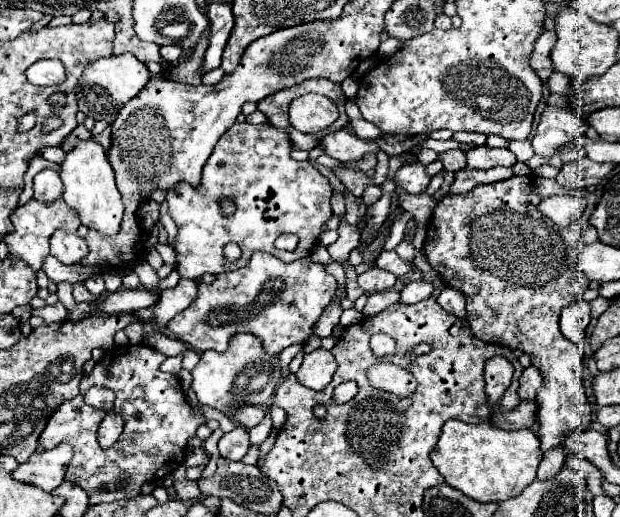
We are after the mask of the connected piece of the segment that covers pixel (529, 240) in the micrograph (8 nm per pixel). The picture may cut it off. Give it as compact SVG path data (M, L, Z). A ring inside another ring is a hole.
M524 175L490 185L478 185L464 195L448 195L436 205L424 241L424 255L430 267L438 271L444 285L462 291L468 299L466 311L472 333L484 343L500 343L510 349L522 349L532 357L532 367L542 373L544 381L536 395L542 451L558 447L562 433L582 431L592 423L592 407L578 379L580 365L580 378L583 374L584 350L560 333L558 317L564 305L572 303L586 291L588 279L584 273L580 273L580 269L576 269L576 261L580 261L580 249L588 243L594 243L598 237L588 219L584 223L576 221L570 227L560 229L538 211L538 201L560 191L562 189L554 179Z

